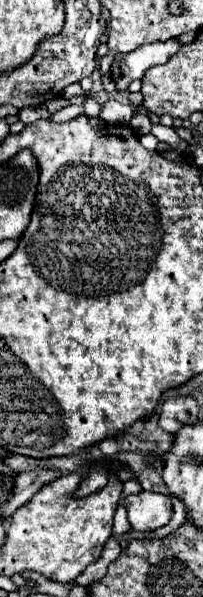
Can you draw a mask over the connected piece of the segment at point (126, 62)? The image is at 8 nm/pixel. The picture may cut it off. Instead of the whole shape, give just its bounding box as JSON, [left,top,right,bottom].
[111,39,181,89]

